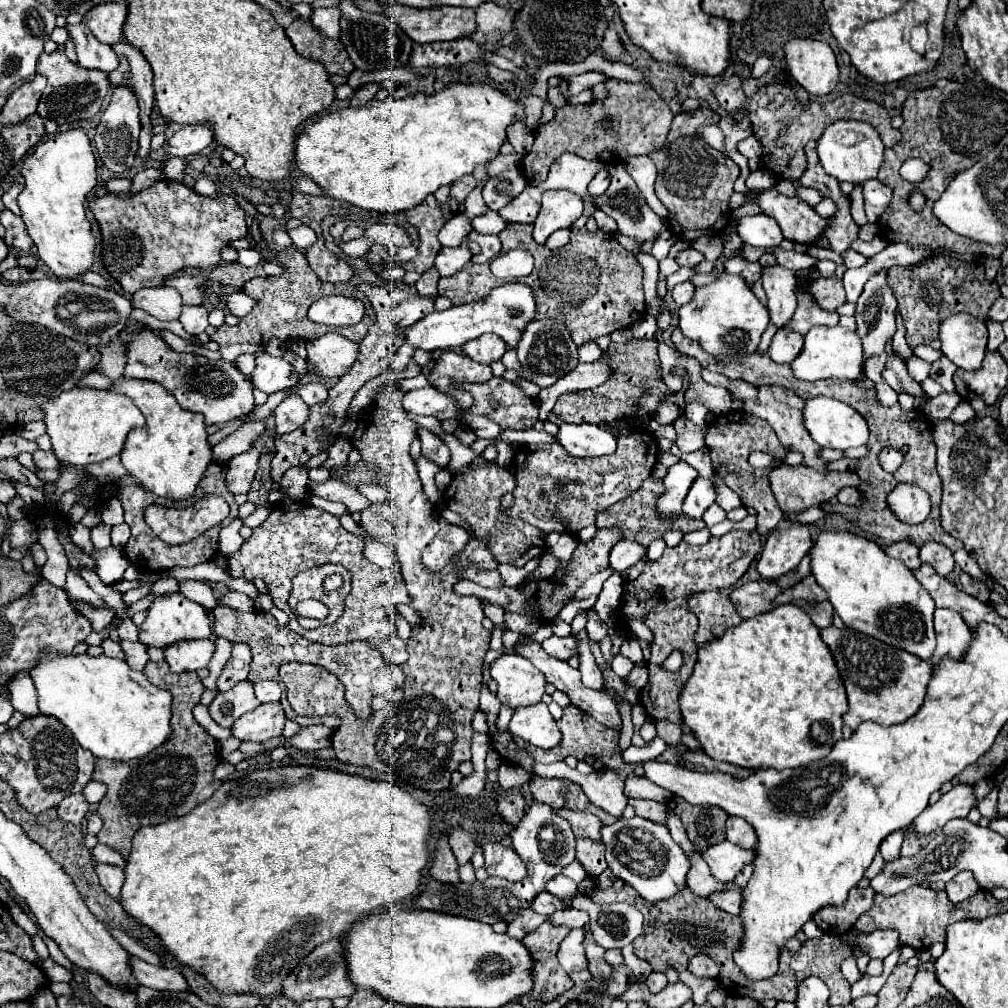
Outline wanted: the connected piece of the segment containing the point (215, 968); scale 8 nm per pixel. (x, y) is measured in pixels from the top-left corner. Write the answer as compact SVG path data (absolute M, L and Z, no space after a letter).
M276 767L266 771L252 771L240 781L224 781L214 795L192 809L188 815L170 817L162 825L142 827L132 839L132 851L126 861L126 881L122 885L120 905L126 915L138 921L140 927L150 929L158 937L162 955L176 967L190 967L204 975L218 991L226 995L252 993L262 999L274 999L282 995L282 981L290 971L320 943L340 937L350 929L354 921L380 909L388 903L414 895L422 877L422 869L430 861L430 809L416 801L410 793L392 783L376 783L358 775L346 775L338 771L324 771L318 767Z

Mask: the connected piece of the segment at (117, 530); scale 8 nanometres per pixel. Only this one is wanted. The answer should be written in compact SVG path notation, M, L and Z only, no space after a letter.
M126 523L112 527L111 542L115 547L125 546L130 537L130 528Z

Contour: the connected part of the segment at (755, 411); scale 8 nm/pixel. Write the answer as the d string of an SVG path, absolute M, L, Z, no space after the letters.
M762 385L762 387L758 387L758 395L756 395L754 399L746 399L746 401L744 401L742 411L744 411L746 415L754 415L754 417L766 419L766 421L772 425L778 441L780 441L788 451L800 451L800 453L804 455L804 463L806 463L808 467L812 467L812 469L816 469L816 471L820 471L820 473L828 473L828 471L824 469L826 461L818 457L818 449L820 449L820 447L810 439L808 431L804 429L804 423L802 423L802 403L804 403L804 399L800 399L800 397L798 397L794 391L790 391L790 389L784 389L784 387L780 387L780 385Z

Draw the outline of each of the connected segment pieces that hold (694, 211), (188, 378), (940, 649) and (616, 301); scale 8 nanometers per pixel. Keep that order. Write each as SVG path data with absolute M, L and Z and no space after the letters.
M704 109L684 111L672 119L670 133L666 137L666 145L650 153L658 169L658 177L654 183L656 197L670 213L670 225L674 225L680 233L694 237L696 231L704 229L704 223L726 223L728 219L728 199L734 193L732 185L740 175L738 165L714 151L698 133L700 127L710 125L712 115Z
M146 329L146 333L138 333L138 337L130 343L126 377L150 379L164 385L184 409L202 413L206 425L224 425L240 415L248 415L254 409L252 385L232 363L224 359L212 361L200 355L176 353L150 329Z
M936 609L934 627L936 627L938 647L934 651L932 661L938 663L944 655L950 655L952 659L960 659L966 647L970 645L970 629L962 621L962 617L952 609Z
M510 223L500 233L500 239L502 251L524 249L532 253L536 259L534 271L520 281L532 287L538 315L542 319L562 317L577 346L614 330L629 328L646 313L642 267L638 259L616 241L616 237L596 237L582 231L572 231L570 241L562 249L550 251L532 239L532 225Z

